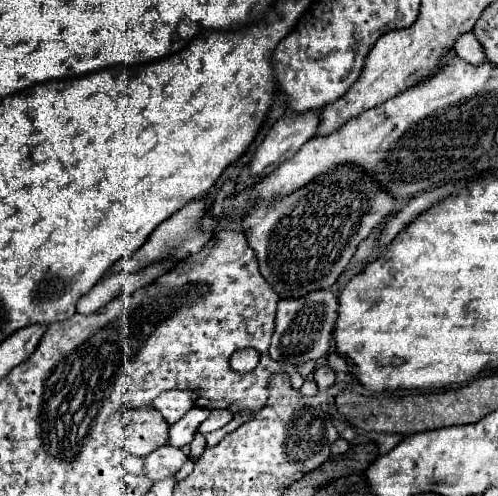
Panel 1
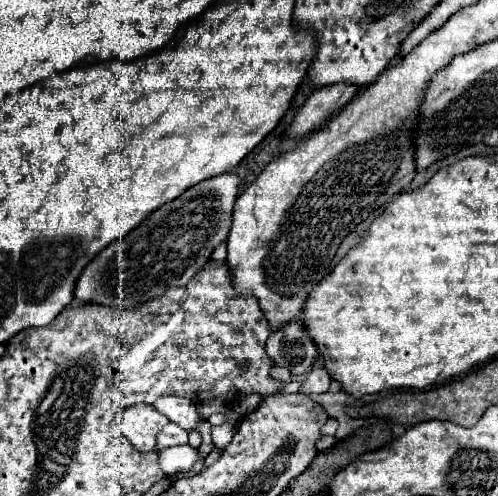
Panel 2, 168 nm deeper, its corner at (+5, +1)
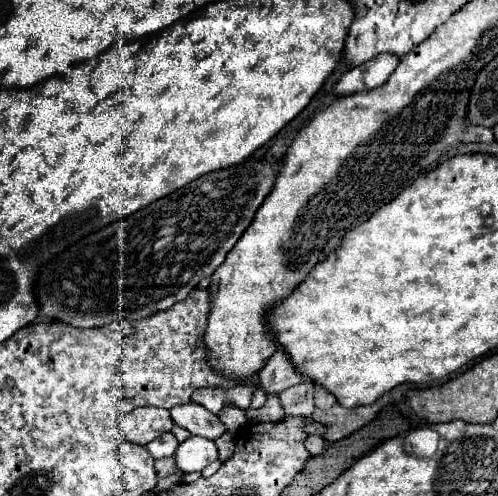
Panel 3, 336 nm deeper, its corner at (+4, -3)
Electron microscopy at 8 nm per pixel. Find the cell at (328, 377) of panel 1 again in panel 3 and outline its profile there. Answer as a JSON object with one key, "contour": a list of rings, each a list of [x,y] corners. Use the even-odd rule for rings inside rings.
{"contour":[[[311,380],[303,382],[303,384],[297,384],[297,386],[291,386],[285,392],[281,392],[279,398],[281,398],[285,414],[303,416],[303,418],[307,414],[311,414],[311,410],[313,410],[313,394],[315,394],[315,384]]]}

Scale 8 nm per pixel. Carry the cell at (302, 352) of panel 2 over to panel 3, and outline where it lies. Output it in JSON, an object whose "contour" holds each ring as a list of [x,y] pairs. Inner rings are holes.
{"contour":[[[277,348],[277,352],[259,370],[259,382],[267,394],[279,394],[289,386],[301,384],[303,380],[305,378],[301,376],[301,372],[295,370],[289,354],[283,348]]]}

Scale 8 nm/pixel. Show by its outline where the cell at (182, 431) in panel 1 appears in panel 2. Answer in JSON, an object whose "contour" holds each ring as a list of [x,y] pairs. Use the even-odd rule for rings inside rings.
{"contour":[[[166,424],[156,438],[156,450],[164,450],[164,448],[170,448],[170,446],[180,446],[180,444],[186,444],[186,442],[188,442],[188,432],[184,432],[176,424]]]}

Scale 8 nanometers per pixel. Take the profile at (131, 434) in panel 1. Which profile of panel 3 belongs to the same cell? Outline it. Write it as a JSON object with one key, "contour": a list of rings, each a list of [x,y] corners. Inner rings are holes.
{"contour":[[[147,406],[147,408],[135,408],[133,412],[125,414],[119,422],[119,428],[125,440],[145,446],[157,436],[169,432],[173,428],[173,420],[169,416],[169,410]]]}

